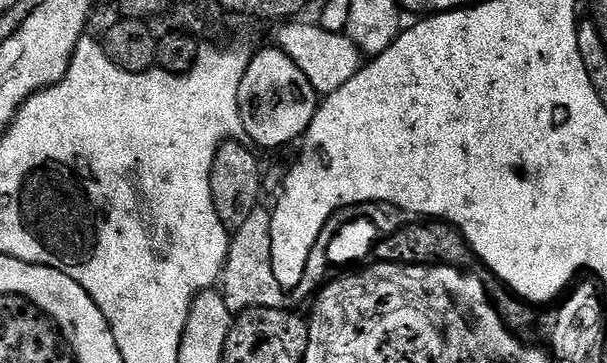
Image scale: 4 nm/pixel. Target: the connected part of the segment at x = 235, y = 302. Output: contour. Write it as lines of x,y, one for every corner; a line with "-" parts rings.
255,207
252,215
233,230
230,250
226,256
224,284
220,292
231,314
237,315
248,309
281,309
287,304
287,290
274,283
272,271
272,219
269,208

